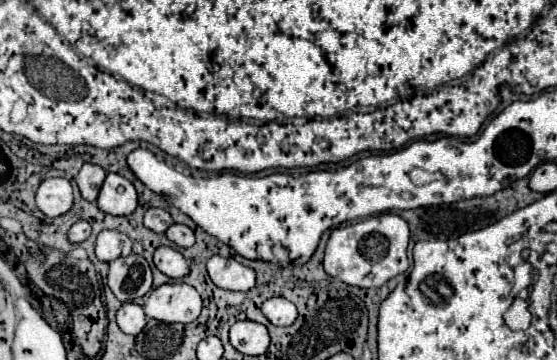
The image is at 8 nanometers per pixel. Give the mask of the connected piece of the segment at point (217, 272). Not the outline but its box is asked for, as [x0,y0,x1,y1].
[207,255,255,291]

